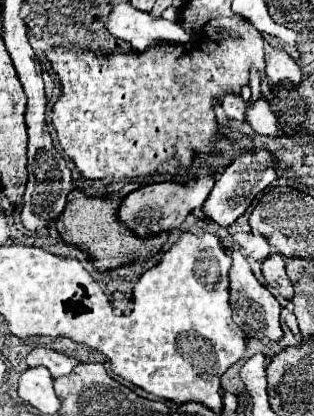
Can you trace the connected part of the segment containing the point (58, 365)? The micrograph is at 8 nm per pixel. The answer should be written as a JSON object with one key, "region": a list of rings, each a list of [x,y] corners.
{"region":[[[36,348],[28,356],[28,364],[30,366],[44,364],[54,376],[66,376],[66,374],[70,374],[70,370],[74,370],[74,366],[78,362],[72,356],[66,356],[62,352],[54,352],[54,350],[48,350],[48,348]]]}

